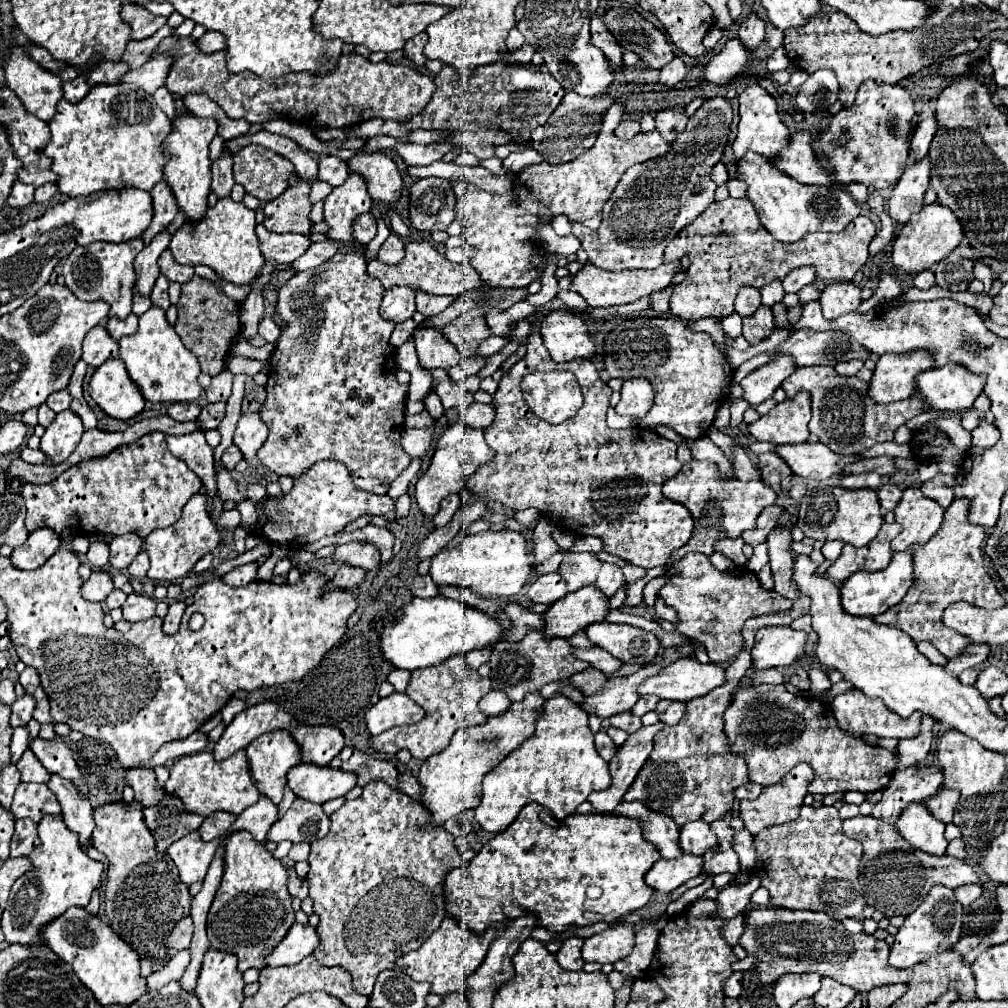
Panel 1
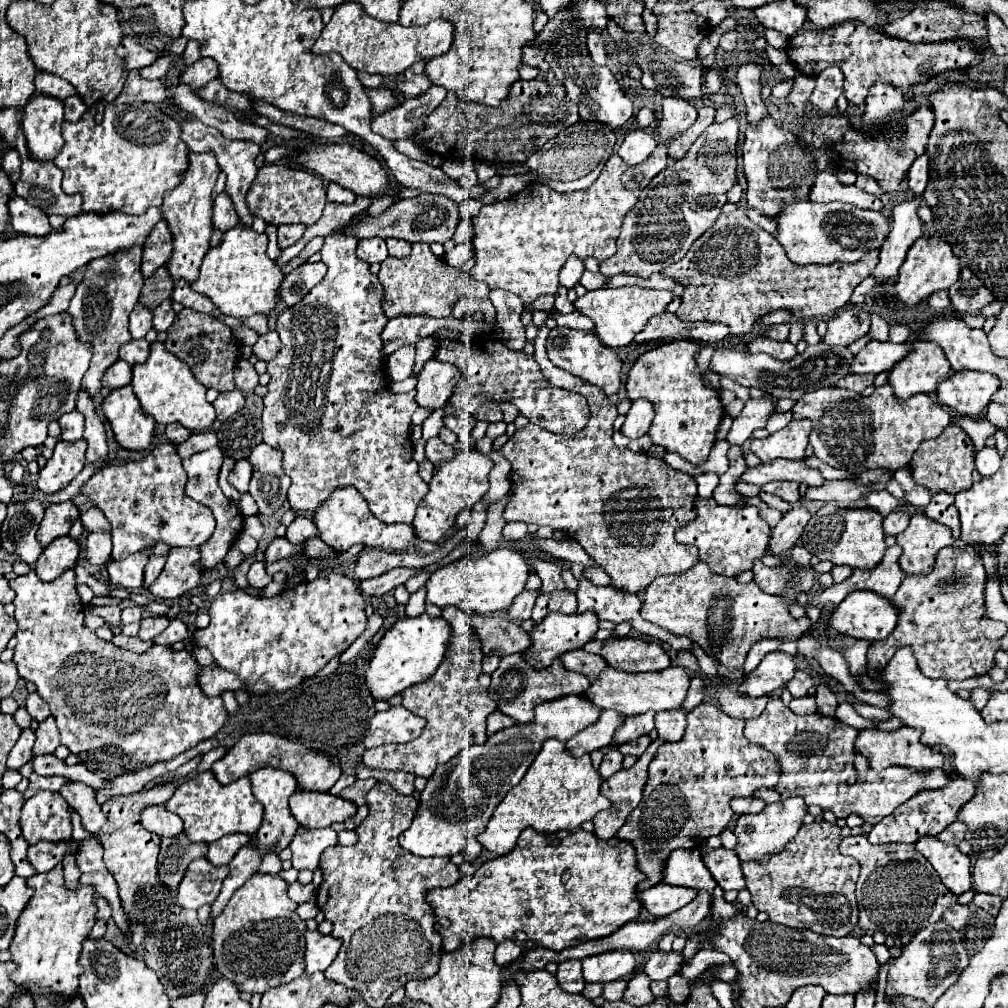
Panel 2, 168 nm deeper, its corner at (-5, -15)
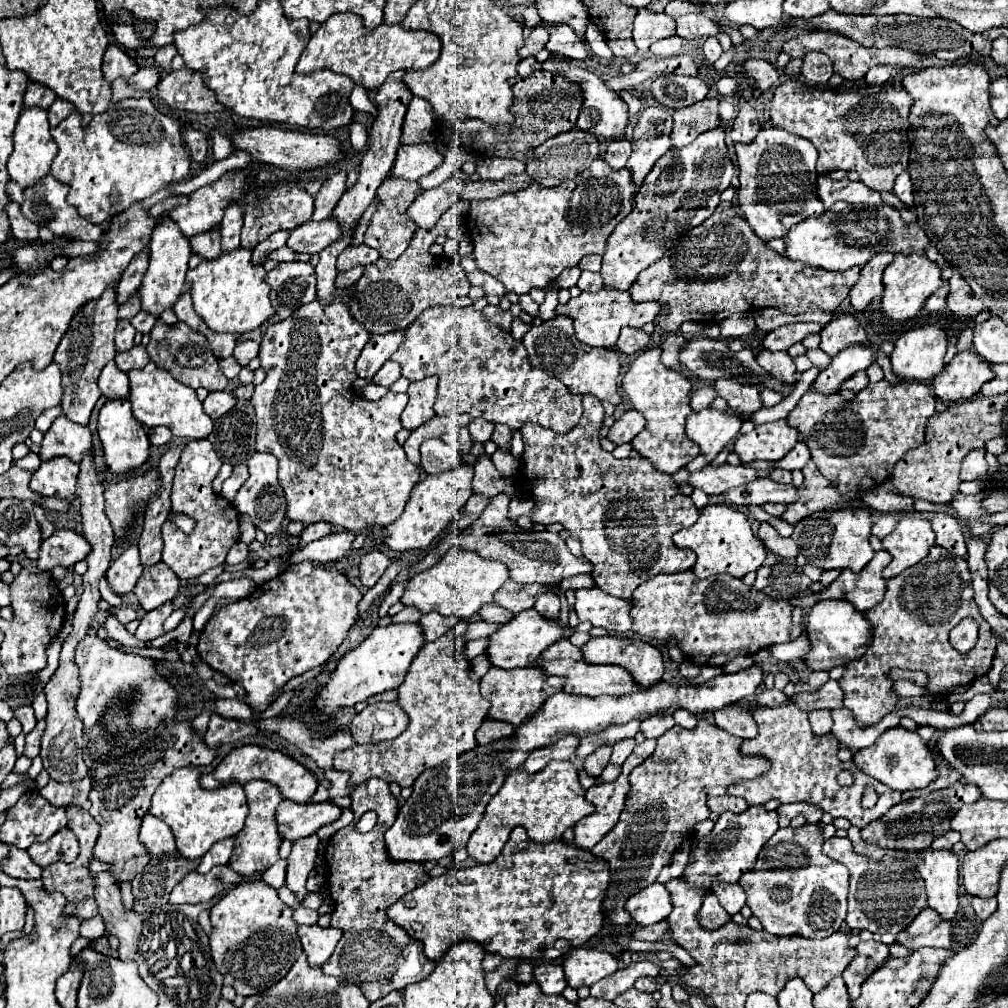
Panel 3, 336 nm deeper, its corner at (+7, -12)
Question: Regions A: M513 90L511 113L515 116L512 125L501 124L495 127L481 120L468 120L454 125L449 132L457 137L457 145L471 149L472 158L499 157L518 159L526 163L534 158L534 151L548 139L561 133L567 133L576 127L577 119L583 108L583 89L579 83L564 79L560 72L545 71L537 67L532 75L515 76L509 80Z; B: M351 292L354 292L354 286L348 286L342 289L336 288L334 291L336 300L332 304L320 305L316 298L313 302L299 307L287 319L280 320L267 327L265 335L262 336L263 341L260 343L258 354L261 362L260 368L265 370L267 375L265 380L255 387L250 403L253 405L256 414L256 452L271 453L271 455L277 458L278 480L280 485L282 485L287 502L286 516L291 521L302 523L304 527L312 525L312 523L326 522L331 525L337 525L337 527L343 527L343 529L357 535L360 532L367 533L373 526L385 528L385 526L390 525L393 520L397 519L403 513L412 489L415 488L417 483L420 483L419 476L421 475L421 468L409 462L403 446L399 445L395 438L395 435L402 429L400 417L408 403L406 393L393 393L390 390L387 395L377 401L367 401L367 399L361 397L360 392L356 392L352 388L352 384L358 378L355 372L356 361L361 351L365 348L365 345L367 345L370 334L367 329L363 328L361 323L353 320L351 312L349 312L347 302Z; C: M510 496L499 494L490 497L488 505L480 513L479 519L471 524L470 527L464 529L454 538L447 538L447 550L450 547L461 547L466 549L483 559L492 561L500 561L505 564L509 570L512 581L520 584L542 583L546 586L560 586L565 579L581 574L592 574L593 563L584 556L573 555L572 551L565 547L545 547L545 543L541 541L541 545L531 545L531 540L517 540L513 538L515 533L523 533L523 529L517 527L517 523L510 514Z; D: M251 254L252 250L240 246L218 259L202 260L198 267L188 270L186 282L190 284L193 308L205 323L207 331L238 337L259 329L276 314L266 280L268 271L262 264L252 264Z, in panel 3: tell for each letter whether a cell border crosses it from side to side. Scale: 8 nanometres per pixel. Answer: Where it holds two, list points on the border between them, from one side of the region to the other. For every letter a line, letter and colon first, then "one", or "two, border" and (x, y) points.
A: one
B: one
C: one
D: one

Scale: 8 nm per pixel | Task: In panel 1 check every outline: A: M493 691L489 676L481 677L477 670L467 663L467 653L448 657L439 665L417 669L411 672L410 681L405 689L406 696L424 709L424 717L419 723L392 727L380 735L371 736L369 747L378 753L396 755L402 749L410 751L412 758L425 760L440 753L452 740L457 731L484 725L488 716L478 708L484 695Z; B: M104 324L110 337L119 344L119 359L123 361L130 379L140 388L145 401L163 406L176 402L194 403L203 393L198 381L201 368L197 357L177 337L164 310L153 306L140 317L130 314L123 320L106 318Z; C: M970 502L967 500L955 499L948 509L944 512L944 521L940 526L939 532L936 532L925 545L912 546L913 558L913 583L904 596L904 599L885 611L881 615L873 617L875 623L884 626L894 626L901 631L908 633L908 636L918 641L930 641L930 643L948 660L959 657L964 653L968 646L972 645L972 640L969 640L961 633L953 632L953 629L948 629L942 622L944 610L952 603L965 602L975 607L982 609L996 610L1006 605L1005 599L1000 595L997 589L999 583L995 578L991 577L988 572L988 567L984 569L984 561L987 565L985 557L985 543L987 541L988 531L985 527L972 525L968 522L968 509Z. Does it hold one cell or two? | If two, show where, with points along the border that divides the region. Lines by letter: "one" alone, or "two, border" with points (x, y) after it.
A: one
B: two, border (139, 317), (135, 331), (129, 335), (122, 336), (117, 342)
C: one

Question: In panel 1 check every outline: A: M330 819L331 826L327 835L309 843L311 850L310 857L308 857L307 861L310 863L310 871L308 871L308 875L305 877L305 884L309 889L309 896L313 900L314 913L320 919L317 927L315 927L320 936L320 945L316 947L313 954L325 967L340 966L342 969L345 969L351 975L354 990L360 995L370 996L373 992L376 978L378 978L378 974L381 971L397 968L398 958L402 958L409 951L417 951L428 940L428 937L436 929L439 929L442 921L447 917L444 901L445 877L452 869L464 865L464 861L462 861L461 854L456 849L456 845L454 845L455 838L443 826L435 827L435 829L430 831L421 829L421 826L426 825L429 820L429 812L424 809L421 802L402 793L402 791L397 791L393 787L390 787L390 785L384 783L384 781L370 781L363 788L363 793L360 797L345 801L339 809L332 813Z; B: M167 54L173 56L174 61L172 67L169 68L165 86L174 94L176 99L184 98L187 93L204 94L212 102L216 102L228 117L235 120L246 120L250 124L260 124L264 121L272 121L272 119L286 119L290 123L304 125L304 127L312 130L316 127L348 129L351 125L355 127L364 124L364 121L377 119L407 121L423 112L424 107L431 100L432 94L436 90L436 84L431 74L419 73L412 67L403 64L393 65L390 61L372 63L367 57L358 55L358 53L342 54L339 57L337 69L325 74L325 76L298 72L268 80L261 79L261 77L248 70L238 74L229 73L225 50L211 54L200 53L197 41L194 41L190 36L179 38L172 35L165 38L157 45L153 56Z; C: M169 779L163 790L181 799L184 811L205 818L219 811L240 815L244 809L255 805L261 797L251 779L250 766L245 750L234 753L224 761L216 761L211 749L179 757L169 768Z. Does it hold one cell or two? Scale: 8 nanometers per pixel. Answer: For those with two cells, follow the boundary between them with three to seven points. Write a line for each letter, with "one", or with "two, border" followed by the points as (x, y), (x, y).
A: one
B: one
C: one

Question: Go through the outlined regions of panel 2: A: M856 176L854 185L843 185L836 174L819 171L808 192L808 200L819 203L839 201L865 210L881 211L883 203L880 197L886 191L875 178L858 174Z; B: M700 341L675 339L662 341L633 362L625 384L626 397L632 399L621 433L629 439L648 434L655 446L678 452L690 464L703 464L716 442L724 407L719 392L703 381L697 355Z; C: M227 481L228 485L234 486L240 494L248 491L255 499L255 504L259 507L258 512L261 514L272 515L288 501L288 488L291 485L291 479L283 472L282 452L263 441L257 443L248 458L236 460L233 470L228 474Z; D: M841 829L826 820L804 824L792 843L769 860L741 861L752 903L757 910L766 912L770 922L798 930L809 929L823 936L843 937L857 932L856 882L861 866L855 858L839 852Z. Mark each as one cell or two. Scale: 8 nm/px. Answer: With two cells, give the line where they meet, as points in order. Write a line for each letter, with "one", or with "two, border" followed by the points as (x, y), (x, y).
A: two, border (853, 185), (866, 191), (879, 198)
B: two, border (633, 400), (643, 397), (652, 405), (653, 417), (647, 433)
C: two, border (246, 458), (251, 466), (248, 490)
D: one

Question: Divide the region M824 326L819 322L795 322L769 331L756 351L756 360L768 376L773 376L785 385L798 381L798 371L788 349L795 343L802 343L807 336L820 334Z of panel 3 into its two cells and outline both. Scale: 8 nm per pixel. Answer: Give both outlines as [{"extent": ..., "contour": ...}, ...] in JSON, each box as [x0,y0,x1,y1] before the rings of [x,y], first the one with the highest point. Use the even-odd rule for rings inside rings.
[{"extent":[761,322,824,352],"contour":[[[795,322],[786,324],[774,331],[769,331],[762,340],[761,347],[769,352],[784,352],[795,345],[802,343],[807,336],[820,334],[824,326],[819,322]]]},{"extent":[756,347,798,385],"contour":[[[760,347],[756,351],[756,360],[768,376],[773,376],[785,385],[793,385],[798,381],[798,371],[788,351],[769,352]]]}]

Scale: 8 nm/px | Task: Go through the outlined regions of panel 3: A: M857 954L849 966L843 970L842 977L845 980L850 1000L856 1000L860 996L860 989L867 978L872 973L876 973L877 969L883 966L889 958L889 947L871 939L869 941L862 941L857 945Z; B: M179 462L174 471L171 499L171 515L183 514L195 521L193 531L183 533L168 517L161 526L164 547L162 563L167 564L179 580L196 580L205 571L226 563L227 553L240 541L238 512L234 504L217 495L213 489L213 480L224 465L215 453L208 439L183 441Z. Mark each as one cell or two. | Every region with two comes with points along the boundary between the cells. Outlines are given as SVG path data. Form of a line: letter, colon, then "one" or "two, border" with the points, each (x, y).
A: one
B: one

